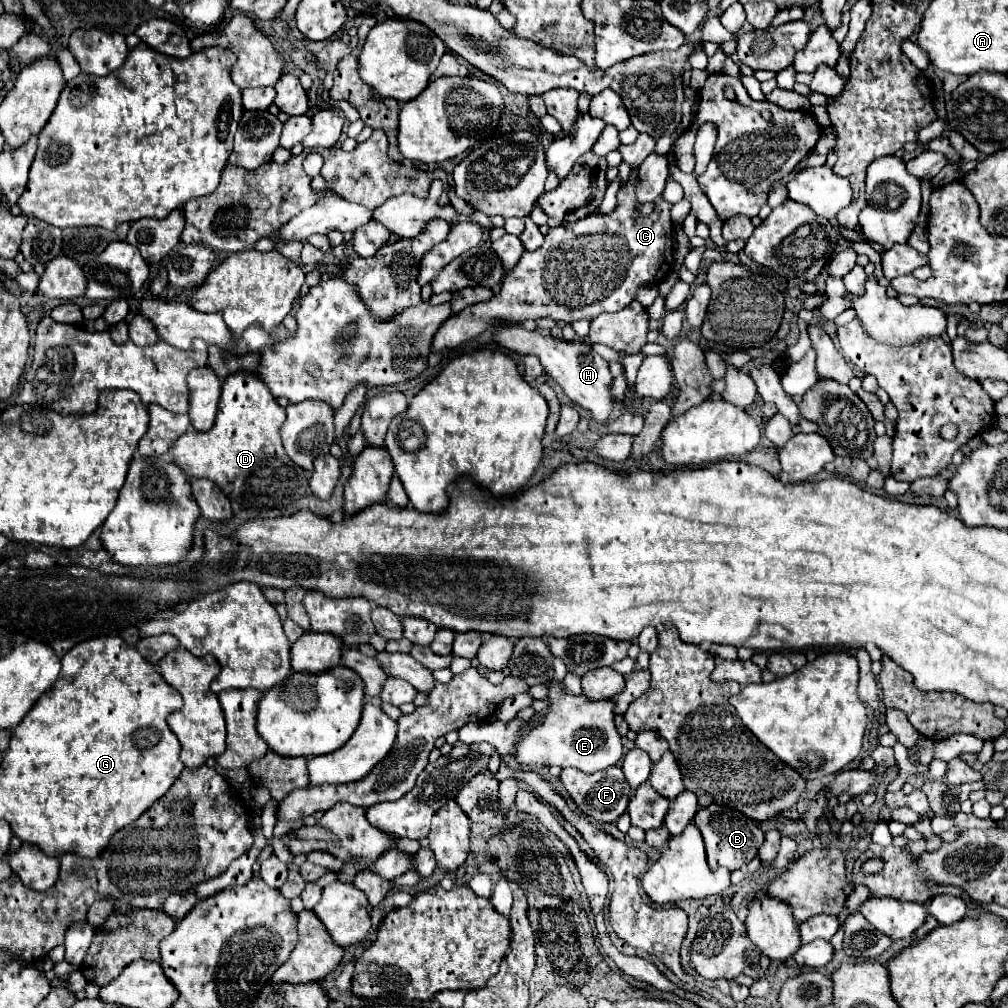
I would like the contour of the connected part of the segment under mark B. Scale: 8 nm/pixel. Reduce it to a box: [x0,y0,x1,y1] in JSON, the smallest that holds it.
[695,806,765,870]

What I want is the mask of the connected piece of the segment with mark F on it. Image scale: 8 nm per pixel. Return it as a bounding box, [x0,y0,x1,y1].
[559,766,631,822]

